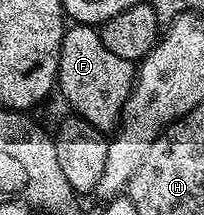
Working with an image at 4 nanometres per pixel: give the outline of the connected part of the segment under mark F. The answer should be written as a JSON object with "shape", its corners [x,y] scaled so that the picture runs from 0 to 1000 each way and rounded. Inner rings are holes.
{"shape":[[[363,107],[309,149],[279,409],[304,409],[309,460],[363,502],[348,512],[490,614],[539,628],[583,595],[598,502],[657,414],[662,353],[662,288],[588,274],[588,256],[529,237],[500,195],[495,149],[466,121]]]}

